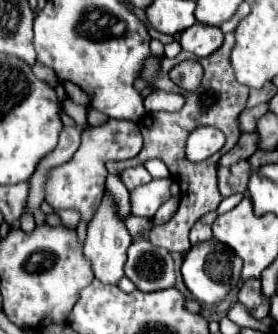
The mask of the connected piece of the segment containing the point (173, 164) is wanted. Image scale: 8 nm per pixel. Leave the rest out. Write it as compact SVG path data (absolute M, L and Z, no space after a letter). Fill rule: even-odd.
M229 32L229 34L225 34L223 46L219 50L215 50L211 56L203 58L203 72L205 72L203 74L203 90L195 90L195 92L187 92L187 90L179 88L175 82L171 82L169 70L173 66L177 66L179 62L183 62L183 60L197 60L197 56L193 56L191 52L181 52L177 58L165 58L161 62L161 74L157 76L153 87L165 90L165 92L185 94L185 98L187 98L185 106L179 112L149 112L145 116L145 122L141 124L141 136L143 136L143 148L141 148L141 152L135 158L129 158L129 160L107 162L109 174L117 174L117 176L123 170L133 168L133 166L141 166L141 164L145 164L151 158L159 158L159 160L165 162L165 166L169 168L171 176L181 186L181 204L179 204L179 212L175 212L175 216L169 222L165 222L163 226L157 226L149 234L149 240L155 246L167 248L169 252L181 252L181 254L185 254L191 248L189 230L193 228L193 224L201 216L205 216L207 212L213 212L219 206L219 202L223 200L221 194L219 194L219 188L217 188L217 162L219 162L219 158L225 152L229 152L237 144L237 140L241 136L241 132L239 132L239 114L243 112L247 96L249 96L249 88L243 86L243 84L239 84L235 80L233 70L231 70L229 56L231 56L231 50L233 50L233 44L235 44L235 34ZM201 124L211 124L213 128L219 128L225 134L227 142L211 158L205 158L203 162L191 162L185 156L185 142L187 142L187 136L195 128L199 128Z

